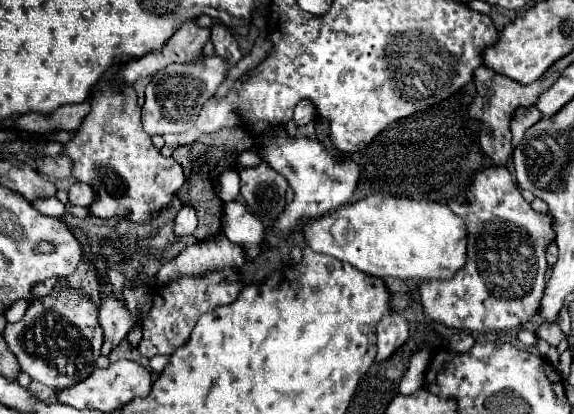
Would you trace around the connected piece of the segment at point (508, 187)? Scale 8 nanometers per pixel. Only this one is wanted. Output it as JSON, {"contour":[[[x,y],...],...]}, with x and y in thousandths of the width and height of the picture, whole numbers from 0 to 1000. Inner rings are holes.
{"contour":[[[878,401],[829,415],[808,473],[784,478],[777,498],[812,541],[815,628],[787,676],[742,676],[728,686],[739,763],[815,802],[906,792],[937,754],[948,710],[948,614],[955,589],[969,580],[962,522],[927,507]]]}

